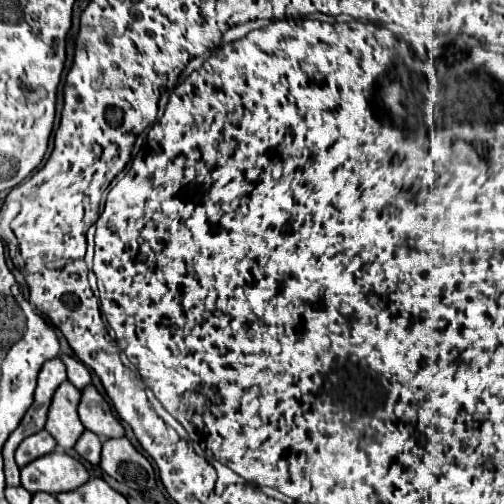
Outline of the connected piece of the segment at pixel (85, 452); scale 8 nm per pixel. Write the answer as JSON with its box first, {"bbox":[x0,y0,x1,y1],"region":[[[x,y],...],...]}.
{"bbox":[76,431,102,465],"region":[[[84,431],[80,437],[80,443],[76,443],[76,453],[90,461],[92,465],[100,463],[100,453],[102,453],[102,439],[94,435],[92,431]]]}

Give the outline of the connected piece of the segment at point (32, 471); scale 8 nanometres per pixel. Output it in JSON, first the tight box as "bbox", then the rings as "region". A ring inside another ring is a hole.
{"bbox":[20,451,90,493],"region":[[[52,451],[26,467],[20,473],[22,487],[30,493],[68,493],[84,485],[90,479],[86,467],[62,451]]]}

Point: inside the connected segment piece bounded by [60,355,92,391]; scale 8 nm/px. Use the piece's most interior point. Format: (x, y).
(78, 374)

